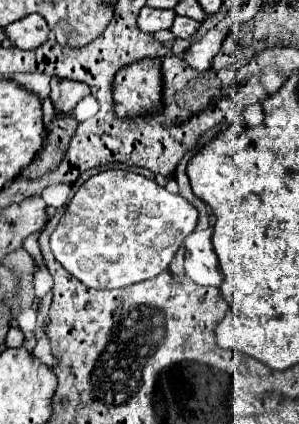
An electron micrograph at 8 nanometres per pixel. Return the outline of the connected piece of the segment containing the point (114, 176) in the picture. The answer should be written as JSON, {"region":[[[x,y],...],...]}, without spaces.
{"region":[[[103,170],[91,176],[67,204],[57,228],[51,234],[51,252],[57,262],[79,282],[91,288],[123,288],[141,280],[149,280],[167,270],[183,240],[197,226],[197,210],[179,194],[167,192],[155,180],[131,170]]]}

